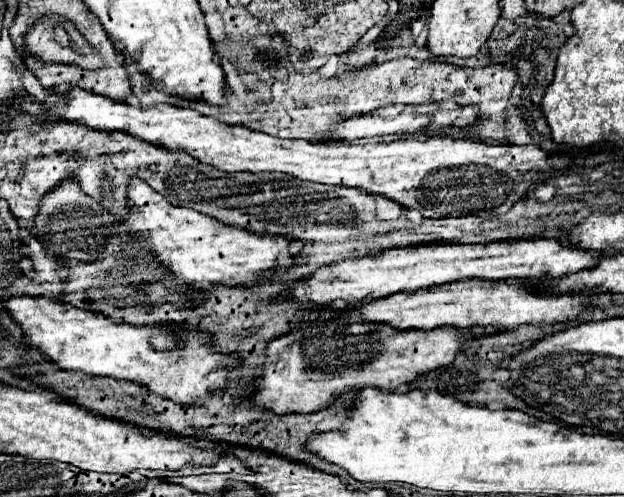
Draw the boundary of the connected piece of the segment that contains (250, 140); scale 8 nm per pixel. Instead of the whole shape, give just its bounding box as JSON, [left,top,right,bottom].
[16,87,608,219]

